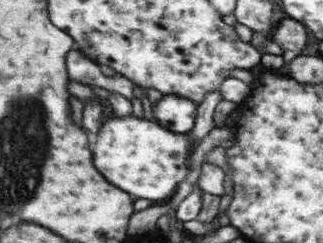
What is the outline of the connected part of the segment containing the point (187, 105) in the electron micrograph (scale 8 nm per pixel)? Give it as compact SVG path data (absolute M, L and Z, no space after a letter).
M163 94L157 102L151 103L150 110L155 120L165 126L165 130L188 133L197 125L198 104L176 94Z

